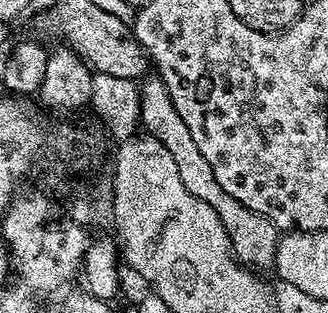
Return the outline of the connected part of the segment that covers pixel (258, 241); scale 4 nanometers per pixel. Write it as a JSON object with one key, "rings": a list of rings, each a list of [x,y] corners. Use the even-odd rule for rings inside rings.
{"rings":[[[156,75],[150,76],[148,79],[142,80],[139,86],[141,92],[140,124],[143,126],[144,132],[150,133],[155,139],[168,143],[169,150],[177,156],[177,166],[181,177],[185,178],[185,186],[195,196],[206,201],[220,215],[233,244],[234,257],[250,267],[272,266],[277,255],[279,240],[277,226],[263,215],[243,207],[234,197],[227,195],[219,187],[215,175],[210,171],[207,159],[203,159],[199,147],[195,147],[195,139],[191,139],[191,131],[187,131],[187,123],[183,123],[179,111],[175,111],[175,103],[171,103],[171,95],[161,82],[161,78]]]}

